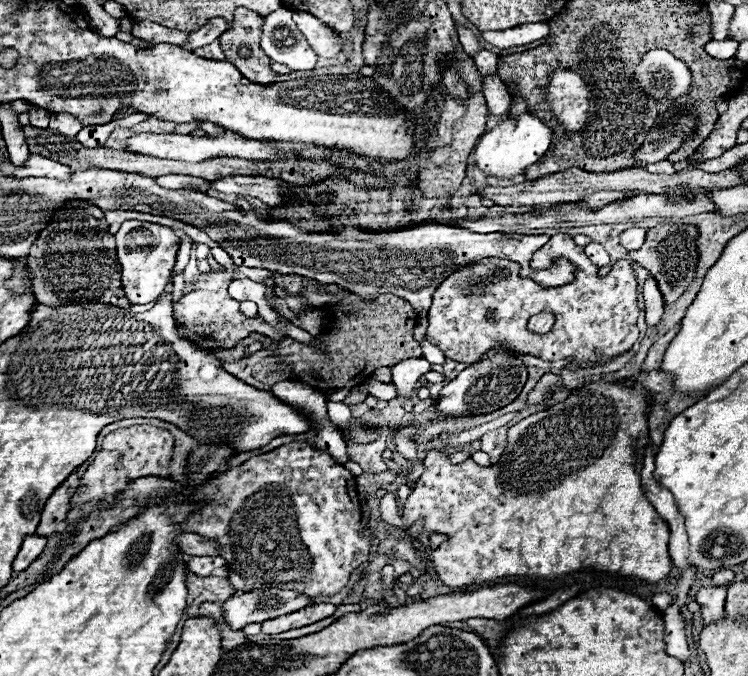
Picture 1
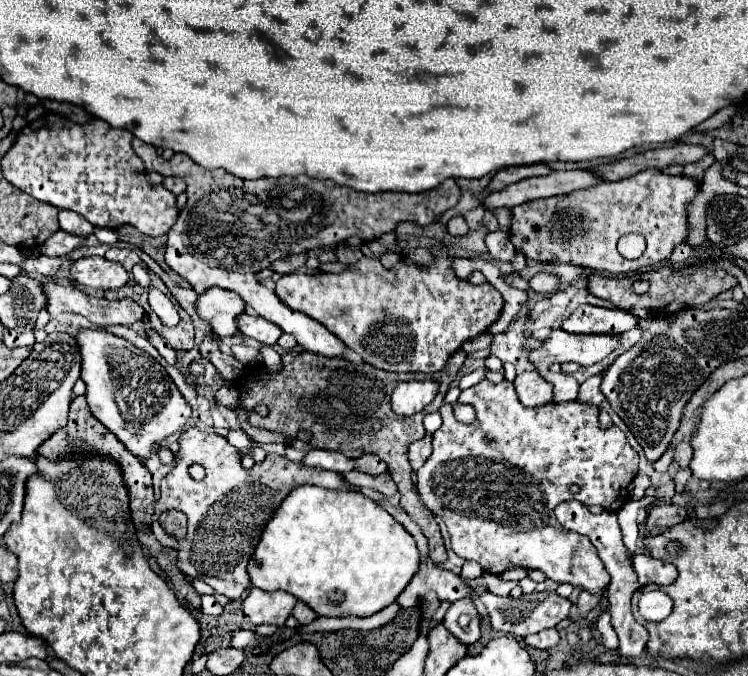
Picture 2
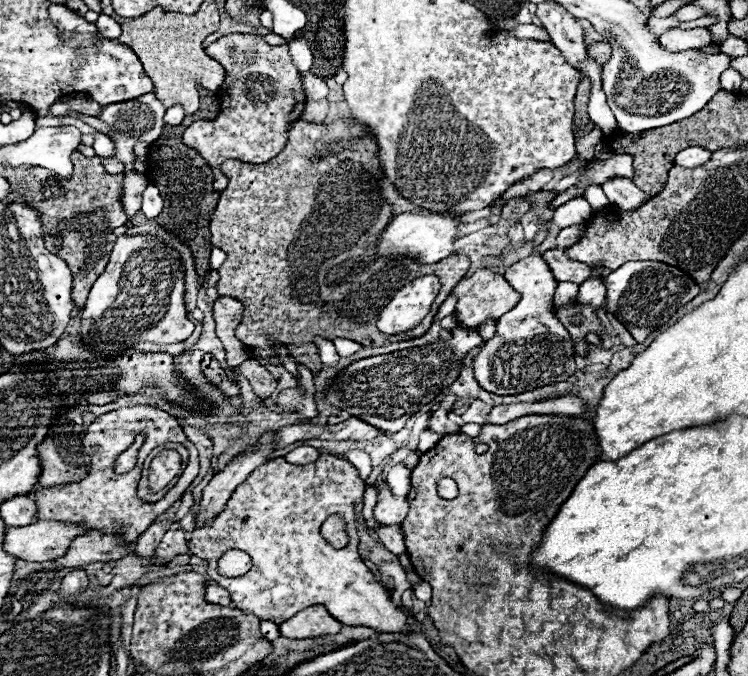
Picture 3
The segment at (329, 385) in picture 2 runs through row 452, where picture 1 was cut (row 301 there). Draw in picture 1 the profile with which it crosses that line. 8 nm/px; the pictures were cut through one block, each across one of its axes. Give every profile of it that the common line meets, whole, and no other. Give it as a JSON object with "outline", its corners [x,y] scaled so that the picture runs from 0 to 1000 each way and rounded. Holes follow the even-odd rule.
{"outline":[[[425,420],[428,426],[444,432],[452,438],[457,447],[455,453],[436,456],[436,470],[441,473],[444,485],[452,488],[433,488],[425,500],[425,506],[441,521],[430,524],[422,521],[417,512],[401,509],[390,500],[380,500],[374,506],[361,506],[358,500],[348,494],[334,494],[326,503],[321,503],[313,515],[307,518],[289,518],[289,530],[297,536],[318,536],[324,533],[329,515],[337,506],[350,506],[353,515],[369,512],[366,524],[380,527],[380,541],[377,547],[382,550],[385,562],[398,562],[406,565],[422,577],[447,577],[447,574],[473,574],[481,571],[497,556],[505,544],[524,544],[535,538],[537,533],[545,530],[564,530],[564,515],[561,509],[551,500],[551,491],[559,479],[559,464],[551,459],[551,453],[540,441],[503,441],[497,447],[489,447],[479,441],[476,435],[457,429],[447,420]]]}

